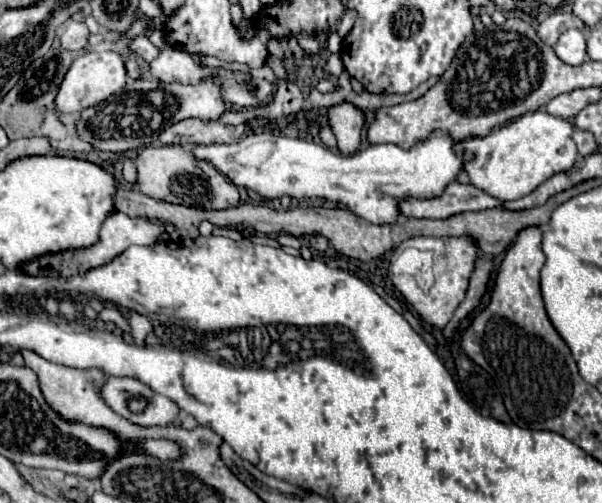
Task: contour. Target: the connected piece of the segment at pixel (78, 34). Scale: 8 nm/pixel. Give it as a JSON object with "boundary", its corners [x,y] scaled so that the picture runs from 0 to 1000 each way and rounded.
{"boundary":[[[120,36],[113,40],[113,52],[110,52],[110,64],[103,68],[103,95],[110,99],[140,99],[146,91],[146,56],[136,40],[130,36]]]}

